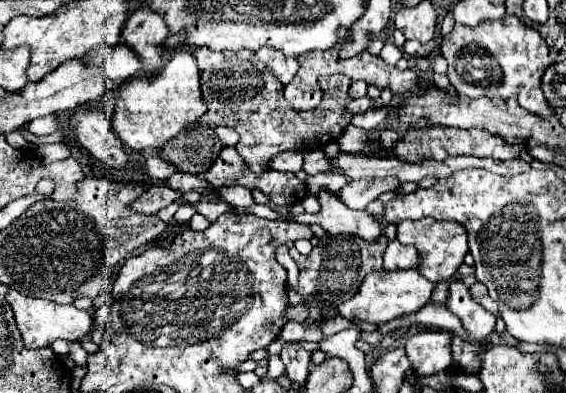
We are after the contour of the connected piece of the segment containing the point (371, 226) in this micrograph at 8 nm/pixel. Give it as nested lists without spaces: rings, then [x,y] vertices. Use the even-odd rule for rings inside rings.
[[[320,190],[318,192],[318,202],[322,206],[320,214],[293,214],[287,206],[278,206],[273,202],[268,205],[278,212],[281,217],[294,220],[298,223],[312,225],[320,224],[328,234],[356,234],[364,240],[376,242],[376,238],[382,234],[382,228],[374,216],[370,216],[364,210],[350,210],[334,192],[330,190]]]

